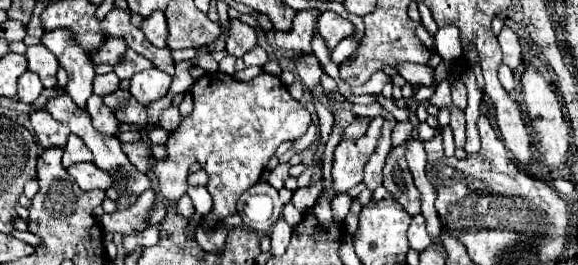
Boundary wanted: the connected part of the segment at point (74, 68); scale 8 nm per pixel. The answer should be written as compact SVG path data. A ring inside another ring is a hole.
M45 31L41 43L59 59L61 67L67 71L67 93L79 107L85 107L85 101L93 93L91 83L95 77L93 65L87 59L85 51L77 47L77 41L73 39L73 35L69 35L69 31Z

